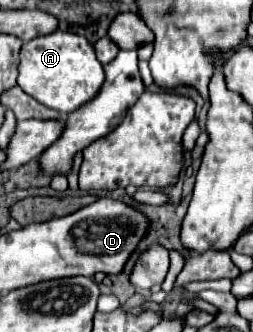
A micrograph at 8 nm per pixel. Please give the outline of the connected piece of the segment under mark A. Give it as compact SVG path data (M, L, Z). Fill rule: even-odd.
M56 30L48 36L24 42L18 64L18 86L44 106L70 114L84 102L96 96L104 82L104 68L94 54L94 46L72 32Z

